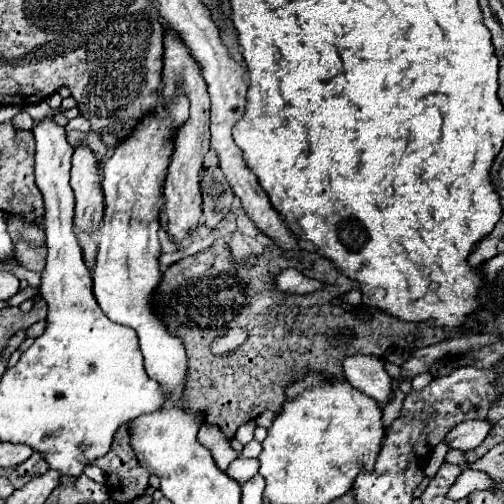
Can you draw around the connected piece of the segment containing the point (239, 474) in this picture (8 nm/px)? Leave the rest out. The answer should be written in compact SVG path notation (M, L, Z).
M238 456L226 470L226 474L230 478L234 478L236 482L244 484L248 480L252 480L256 474L258 474L258 468L260 468L260 462L256 458L242 458Z

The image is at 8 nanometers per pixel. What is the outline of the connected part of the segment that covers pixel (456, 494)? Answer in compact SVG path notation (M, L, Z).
M470 466L462 468L462 476L454 482L454 486L448 492L448 498L452 500L460 500L460 498L468 497L468 494L479 490L492 490L494 482L488 474L480 472L480 470L472 470Z

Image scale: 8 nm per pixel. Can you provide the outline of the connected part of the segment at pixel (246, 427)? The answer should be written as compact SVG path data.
M254 420L243 424L238 428L235 438L239 440L243 445L246 445L254 438L254 431L257 425Z

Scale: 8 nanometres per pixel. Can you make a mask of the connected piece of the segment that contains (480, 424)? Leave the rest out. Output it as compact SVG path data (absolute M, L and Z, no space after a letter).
M468 420L458 424L446 434L446 442L450 448L458 448L462 452L474 450L492 430L492 424L488 420Z

